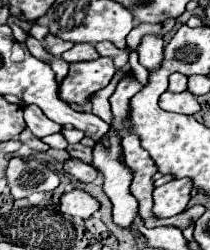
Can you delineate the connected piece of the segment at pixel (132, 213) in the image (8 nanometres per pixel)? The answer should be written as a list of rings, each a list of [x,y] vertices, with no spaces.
[[[135,76],[131,79],[121,80],[119,84],[117,84],[117,90],[113,92],[113,96],[109,98],[109,102],[111,102],[111,110],[113,110],[113,114],[115,114],[115,124],[113,124],[113,130],[107,134],[107,140],[111,142],[111,146],[109,148],[105,148],[103,144],[97,144],[95,148],[93,148],[93,162],[95,162],[95,168],[105,176],[105,184],[103,184],[103,190],[105,190],[105,194],[111,198],[111,204],[113,204],[113,220],[115,220],[115,224],[119,224],[121,228],[129,228],[131,226],[131,222],[133,222],[133,218],[137,216],[137,200],[133,198],[133,194],[131,194],[131,190],[129,190],[129,184],[131,184],[131,178],[133,178],[133,174],[131,174],[131,170],[127,168],[127,164],[123,164],[123,162],[119,162],[119,154],[121,154],[121,138],[123,138],[123,134],[125,134],[125,130],[127,130],[127,126],[123,124],[123,120],[125,120],[125,116],[127,116],[127,110],[129,110],[129,98],[136,94],[143,87]]]

